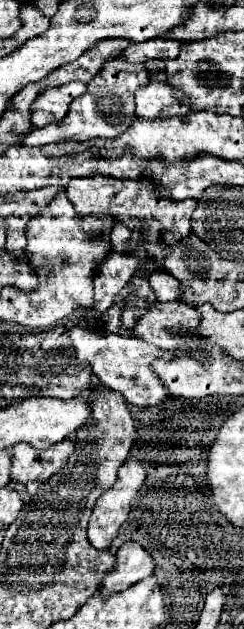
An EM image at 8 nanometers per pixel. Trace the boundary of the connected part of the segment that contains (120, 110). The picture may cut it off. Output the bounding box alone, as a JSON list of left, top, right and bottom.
[23,59,149,147]

